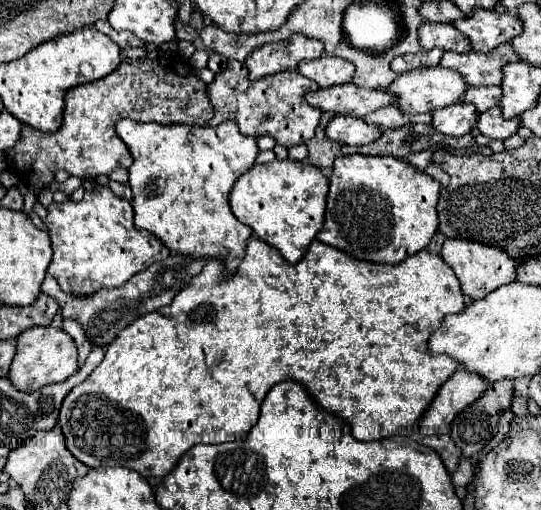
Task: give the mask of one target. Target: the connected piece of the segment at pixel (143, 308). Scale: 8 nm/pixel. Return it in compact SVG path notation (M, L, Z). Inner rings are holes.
M170 255L168 259L154 263L150 269L140 271L138 275L134 275L134 279L130 279L126 283L126 287L118 287L118 289L104 289L98 291L90 297L76 297L76 295L66 295L64 291L60 291L58 283L52 279L52 275L46 273L46 279L42 283L42 293L54 297L60 307L62 307L62 317L74 317L76 321L82 323L84 331L88 333L90 341L94 345L108 345L124 327L128 327L134 319L138 319L140 315L158 311L160 307L166 307L174 295L188 283L188 275L194 277L202 271L206 259L182 259L180 255Z

